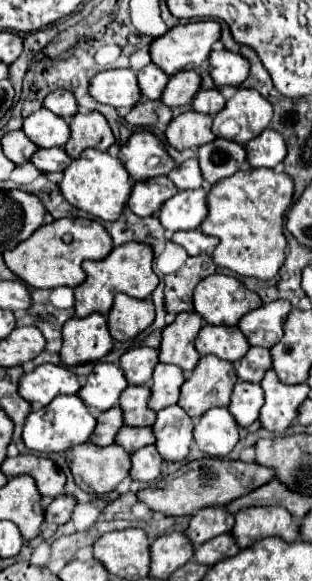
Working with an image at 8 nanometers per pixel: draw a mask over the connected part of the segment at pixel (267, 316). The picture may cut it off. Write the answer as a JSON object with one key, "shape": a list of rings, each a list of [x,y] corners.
{"shape":[[[276,300],[276,302],[262,304],[260,308],[248,312],[240,320],[238,328],[244,330],[252,346],[272,348],[276,342],[280,342],[280,336],[284,334],[282,326],[290,310],[292,310],[292,304],[288,300]]]}

